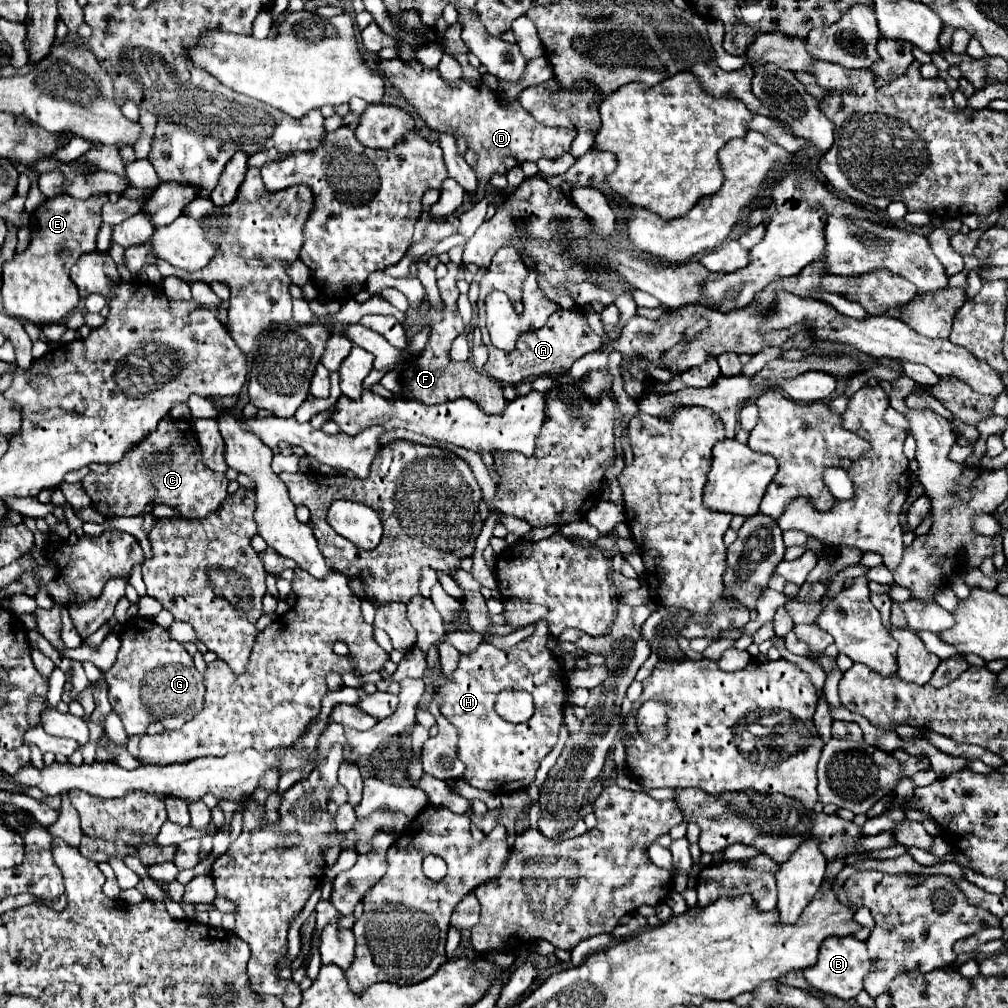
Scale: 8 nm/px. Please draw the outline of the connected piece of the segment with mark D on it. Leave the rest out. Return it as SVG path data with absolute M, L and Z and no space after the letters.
M398 58L378 60L378 70L432 130L448 130L454 136L466 138L468 148L472 148L478 156L476 174L482 184L488 184L492 172L506 174L510 168L520 166L526 160L536 162L538 158L552 160L562 156L576 136L576 130L570 128L546 128L538 124L518 106L518 102L510 108L502 108L484 84L470 86L460 80L458 86L446 86L446 82L438 78L436 70L428 70L420 62L418 66L402 66Z

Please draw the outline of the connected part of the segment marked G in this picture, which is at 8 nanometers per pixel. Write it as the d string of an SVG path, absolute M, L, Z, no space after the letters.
M134 618L120 634L120 642L118 660L108 672L104 672L104 682L108 686L112 710L120 716L126 734L140 732L142 736L142 732L146 734L146 728L154 722L184 712L186 720L192 720L202 710L206 692L204 676L194 668L194 660L186 648L170 638L168 630L162 630L154 620Z

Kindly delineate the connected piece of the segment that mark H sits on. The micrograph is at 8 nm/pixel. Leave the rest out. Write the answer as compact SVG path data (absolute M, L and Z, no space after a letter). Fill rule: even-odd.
M536 622L536 632L506 652L482 642L474 652L460 656L458 668L450 676L434 680L434 688L442 688L444 694L440 712L458 730L458 758L466 764L462 776L466 784L494 794L526 790L536 780L540 760L556 746L568 682L560 658L546 646L548 636L546 622ZM506 688L532 694L534 714L530 720L512 724L494 710L498 692Z

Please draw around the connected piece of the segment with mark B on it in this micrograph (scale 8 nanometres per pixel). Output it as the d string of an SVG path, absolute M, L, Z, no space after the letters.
M832 936L822 942L818 952L818 962L816 966L804 970L804 978L816 990L822 990L842 1000L850 1000L864 990L864 976L870 972L870 966L872 964L864 942L856 940L854 936Z

